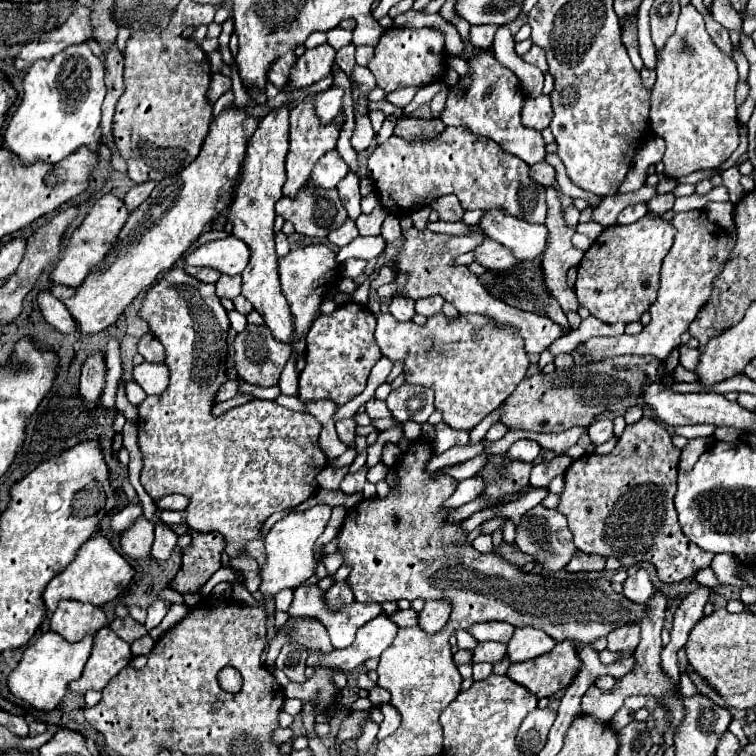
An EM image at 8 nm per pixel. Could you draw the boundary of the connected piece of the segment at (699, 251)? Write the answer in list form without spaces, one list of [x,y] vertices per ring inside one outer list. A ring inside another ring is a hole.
[[[684,211],[676,213],[670,225],[676,229],[674,245],[664,257],[660,273],[660,291],[656,303],[650,307],[652,321],[638,335],[618,335],[618,337],[592,337],[576,349],[588,361],[602,361],[604,357],[616,355],[652,355],[666,359],[668,353],[680,345],[680,335],[696,319],[700,307],[708,301],[712,293],[712,281],[720,273],[722,263],[730,257],[734,241],[726,237],[726,231],[716,223],[708,221],[704,211]]]

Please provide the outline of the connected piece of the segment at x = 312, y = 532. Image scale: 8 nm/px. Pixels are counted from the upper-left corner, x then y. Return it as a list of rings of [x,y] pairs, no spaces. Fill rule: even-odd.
[[[314,505],[314,507],[306,509],[306,511],[290,513],[282,521],[274,523],[274,527],[266,535],[268,561],[266,561],[266,565],[264,565],[262,573],[260,573],[260,577],[262,577],[260,591],[262,593],[276,595],[282,589],[296,589],[302,581],[306,581],[308,577],[314,575],[314,557],[312,557],[314,541],[322,535],[324,527],[328,525],[330,513],[332,513],[332,507]]]

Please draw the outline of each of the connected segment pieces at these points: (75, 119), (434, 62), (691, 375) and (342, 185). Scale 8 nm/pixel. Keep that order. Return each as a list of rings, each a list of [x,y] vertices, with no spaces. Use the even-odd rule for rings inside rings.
[[[88,43],[70,45],[68,49],[64,49],[64,53],[56,53],[52,61],[36,61],[24,77],[24,97],[6,127],[4,147],[16,153],[20,161],[26,165],[40,159],[56,163],[64,159],[66,155],[74,153],[80,145],[86,145],[92,151],[96,151],[100,145],[100,107],[104,101],[104,95],[106,95],[104,65],[90,51]]]
[[[390,27],[382,33],[374,59],[368,63],[368,69],[376,77],[376,85],[386,93],[392,93],[402,87],[426,87],[434,81],[444,81],[448,65],[446,65],[446,43],[444,33],[440,29],[424,27],[424,29],[408,29],[408,27]]]
[[[678,365],[678,367],[676,367],[676,371],[674,371],[674,383],[692,383],[696,382],[697,380],[698,377],[696,377],[696,373],[694,373],[694,371],[688,371],[688,369],[684,369],[682,365]]]
[[[350,171],[338,185],[336,185],[338,193],[340,193],[340,199],[342,199],[342,205],[344,209],[348,211],[348,217],[350,219],[358,219],[360,217],[360,191],[358,191],[358,177]]]

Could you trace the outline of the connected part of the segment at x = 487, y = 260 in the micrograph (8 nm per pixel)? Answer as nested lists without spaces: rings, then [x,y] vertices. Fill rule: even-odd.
[[[486,237],[480,243],[480,247],[474,249],[474,261],[484,265],[486,269],[510,269],[512,265],[518,263],[508,249],[504,249],[500,243],[492,241],[490,237]]]

